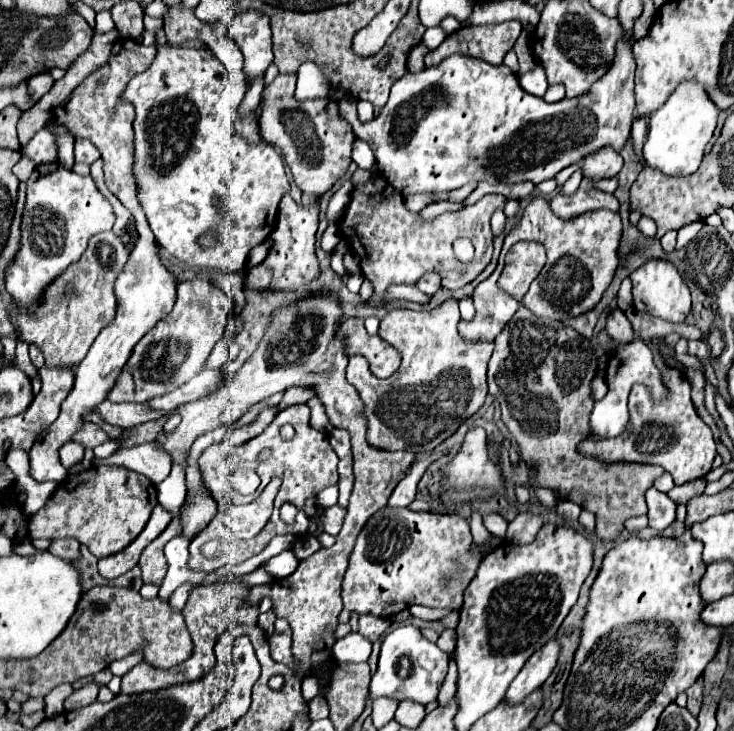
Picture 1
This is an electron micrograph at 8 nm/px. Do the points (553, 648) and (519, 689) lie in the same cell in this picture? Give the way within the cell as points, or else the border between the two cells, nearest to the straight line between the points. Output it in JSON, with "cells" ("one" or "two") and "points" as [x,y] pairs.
{"cells":"one","points":[[521,691]]}

